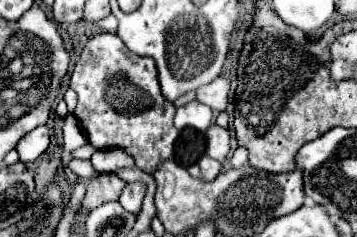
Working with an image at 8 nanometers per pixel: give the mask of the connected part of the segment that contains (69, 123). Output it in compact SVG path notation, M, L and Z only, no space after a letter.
M67 114L65 118L65 126L63 126L63 134L65 134L65 146L63 146L63 168L67 174L67 182L73 184L77 180L77 176L73 172L67 170L67 162L71 160L71 152L83 144L87 144L87 136L85 130L81 128L81 124L77 122L77 118L73 114Z

